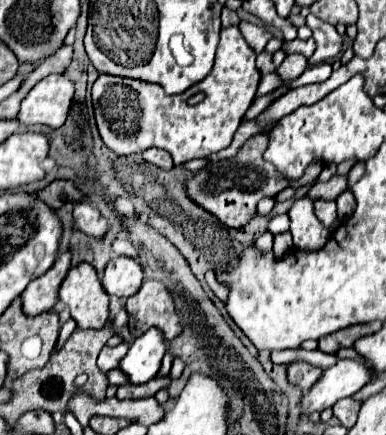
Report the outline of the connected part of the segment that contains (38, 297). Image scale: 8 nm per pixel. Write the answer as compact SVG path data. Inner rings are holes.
M65 252L55 260L53 268L49 268L43 276L35 278L25 288L21 296L23 296L23 312L27 312L27 316L37 316L45 310L51 310L57 304L59 286L65 280L69 268L71 268L71 252Z

